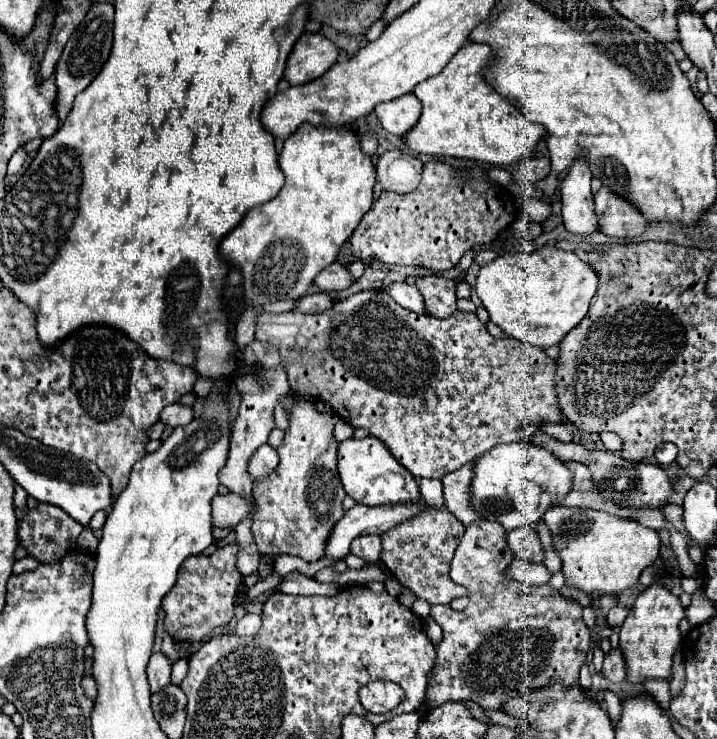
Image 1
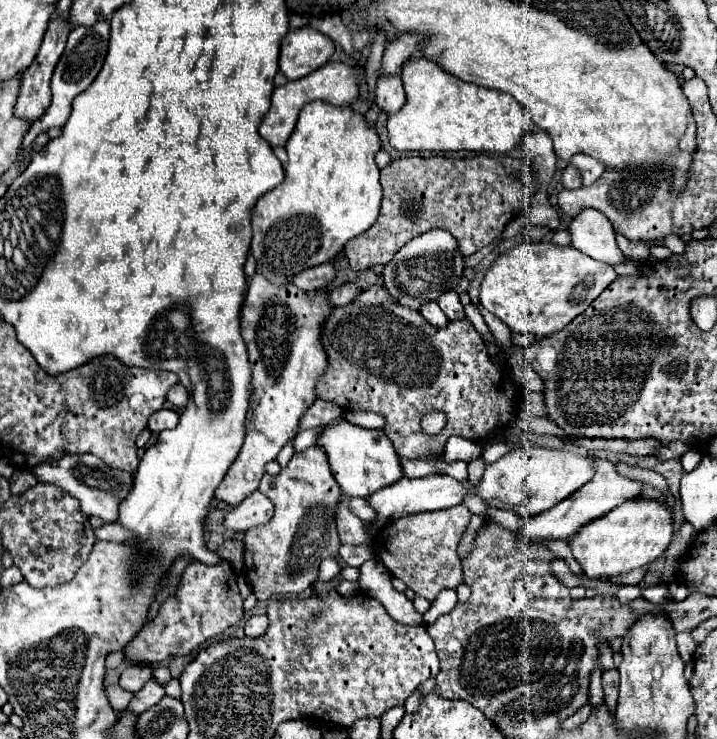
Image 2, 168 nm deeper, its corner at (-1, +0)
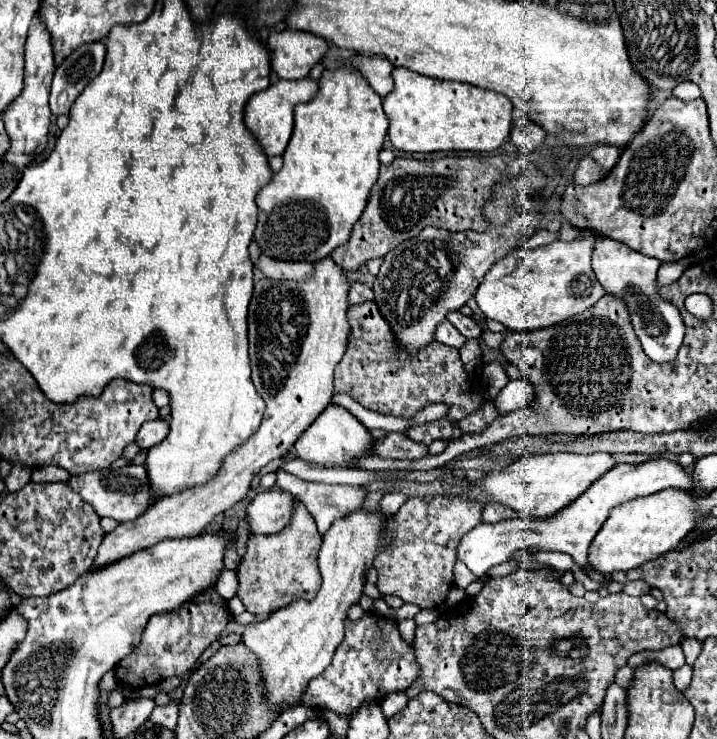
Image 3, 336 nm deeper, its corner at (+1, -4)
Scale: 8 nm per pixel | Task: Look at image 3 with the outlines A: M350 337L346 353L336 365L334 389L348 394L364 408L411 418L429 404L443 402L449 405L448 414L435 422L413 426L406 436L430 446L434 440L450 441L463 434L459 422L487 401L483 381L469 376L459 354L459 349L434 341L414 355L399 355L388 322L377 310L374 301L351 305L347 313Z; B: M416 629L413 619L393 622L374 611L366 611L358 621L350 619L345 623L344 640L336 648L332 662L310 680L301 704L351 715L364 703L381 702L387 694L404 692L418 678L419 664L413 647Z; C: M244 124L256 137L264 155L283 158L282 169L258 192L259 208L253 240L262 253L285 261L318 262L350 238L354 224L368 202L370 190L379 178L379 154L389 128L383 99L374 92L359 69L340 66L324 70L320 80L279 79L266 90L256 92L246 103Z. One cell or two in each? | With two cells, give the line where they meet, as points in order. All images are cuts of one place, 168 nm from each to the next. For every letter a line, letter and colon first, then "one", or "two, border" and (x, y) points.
A: one
B: two, border (397, 622), (396, 626), (399, 635), (412, 645)
C: two, border (317, 80), (315, 94), (308, 101), (299, 102), (293, 108), (291, 134), (281, 155)

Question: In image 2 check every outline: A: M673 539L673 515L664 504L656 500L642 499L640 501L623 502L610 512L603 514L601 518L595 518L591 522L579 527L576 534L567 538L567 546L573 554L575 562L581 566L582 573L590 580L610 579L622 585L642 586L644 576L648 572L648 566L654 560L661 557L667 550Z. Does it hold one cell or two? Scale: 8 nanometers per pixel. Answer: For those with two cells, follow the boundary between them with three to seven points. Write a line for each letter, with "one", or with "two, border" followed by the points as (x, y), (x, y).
A: two, border (647, 567), (641, 566), (631, 569), (612, 580)

